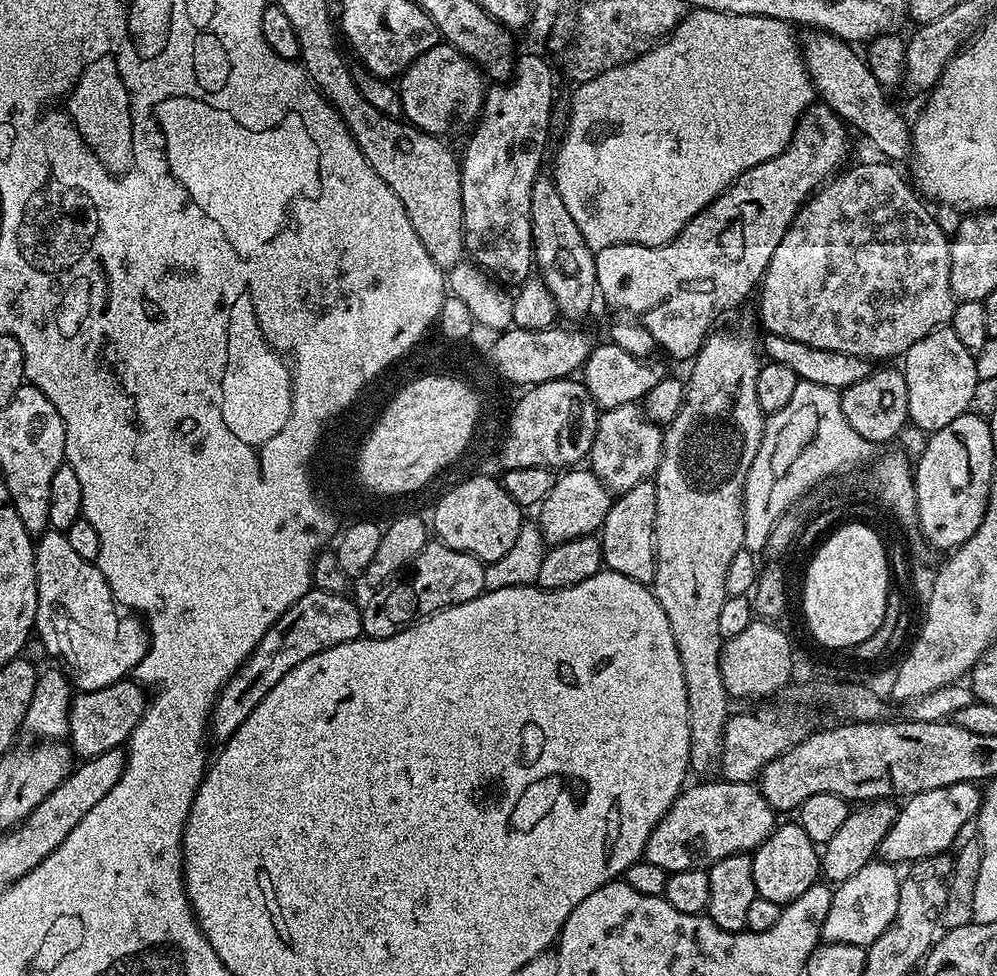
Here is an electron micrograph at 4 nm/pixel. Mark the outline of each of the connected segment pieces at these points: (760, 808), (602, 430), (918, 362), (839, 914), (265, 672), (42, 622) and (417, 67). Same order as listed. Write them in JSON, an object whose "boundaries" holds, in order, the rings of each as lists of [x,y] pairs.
{"boundaries":[[[[723,778],[704,780],[696,783],[700,784],[696,784],[694,786],[689,785],[688,787],[685,787],[684,791],[680,793],[679,798],[676,799],[675,802],[672,804],[671,810],[668,811],[666,815],[664,815],[662,819],[659,820],[658,826],[656,826],[651,832],[650,838],[647,840],[647,846],[644,848],[644,858],[654,863],[654,866],[659,866],[670,874],[677,872],[678,870],[709,868],[713,866],[713,864],[716,864],[718,861],[720,861],[722,858],[755,851],[757,848],[760,847],[760,844],[765,841],[766,838],[771,834],[778,822],[775,809],[772,809],[769,806],[769,803],[766,802],[763,794],[761,794],[759,790],[759,787],[755,783],[736,783],[730,782],[729,780]]],[[[639,403],[609,408],[601,411],[599,417],[600,421],[594,434],[594,446],[587,459],[592,473],[613,494],[630,490],[643,480],[652,480],[662,458],[664,434],[661,425],[646,416]]],[[[951,326],[935,328],[926,338],[907,345],[902,363],[906,378],[906,398],[908,399],[908,419],[926,434],[950,426],[954,418],[973,407],[978,381],[976,378],[976,358],[954,334]]],[[[876,858],[847,880],[837,883],[832,893],[830,914],[823,939],[830,944],[853,944],[867,949],[894,922],[898,914],[901,877],[897,869]]],[[[307,592],[290,606],[290,610],[286,610],[286,614],[282,614],[282,618],[278,618],[278,622],[274,622],[274,626],[270,626],[270,630],[266,630],[262,642],[258,642],[256,649],[248,655],[248,661],[226,681],[212,707],[211,739],[213,736],[219,742],[227,742],[238,726],[250,718],[254,706],[258,706],[258,702],[262,702],[262,698],[266,698],[266,694],[270,694],[270,690],[274,690],[294,666],[306,662],[306,658],[314,658],[314,654],[330,650],[342,642],[361,639],[364,630],[361,609],[348,598],[339,592]]],[[[49,530],[34,547],[38,586],[34,632],[40,635],[45,650],[61,660],[69,681],[79,691],[93,692],[135,673],[148,652],[148,629],[143,619],[122,611],[100,569],[93,561],[74,554],[65,533]]],[[[438,42],[433,48],[426,50],[426,54],[409,64],[405,72],[400,73],[398,91],[403,119],[415,128],[429,132],[431,136],[443,137],[444,132],[451,130],[452,119],[455,118],[460,104],[473,110],[481,107],[486,80],[480,69],[453,44]]]]}

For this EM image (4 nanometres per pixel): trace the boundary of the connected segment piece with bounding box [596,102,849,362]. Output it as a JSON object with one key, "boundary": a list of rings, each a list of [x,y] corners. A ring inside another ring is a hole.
{"boundary":[[[813,102],[800,115],[800,121],[796,123],[792,140],[786,146],[786,150],[782,150],[782,154],[778,154],[774,158],[770,158],[766,162],[762,162],[758,166],[746,170],[723,194],[718,198],[714,198],[714,202],[710,202],[710,206],[706,206],[697,216],[690,218],[688,225],[671,242],[658,246],[657,248],[642,246],[641,244],[615,244],[614,246],[606,246],[602,251],[596,253],[596,287],[598,289],[599,299],[601,301],[605,300],[610,307],[617,308],[620,314],[627,314],[635,323],[646,326],[646,330],[650,330],[650,334],[654,334],[657,345],[663,351],[665,348],[674,359],[685,360],[685,362],[691,361],[699,354],[700,347],[704,345],[704,341],[708,339],[710,333],[713,331],[714,325],[712,323],[723,312],[734,311],[751,292],[753,295],[757,291],[760,281],[764,278],[764,273],[767,272],[770,266],[770,258],[774,258],[774,250],[778,250],[778,246],[782,242],[786,230],[792,225],[794,217],[800,213],[801,206],[841,167],[839,164],[843,162],[844,155],[848,152],[847,131],[849,132],[849,129],[846,127],[844,121],[840,119],[838,114],[834,114],[834,110],[828,108],[827,104]]]}

